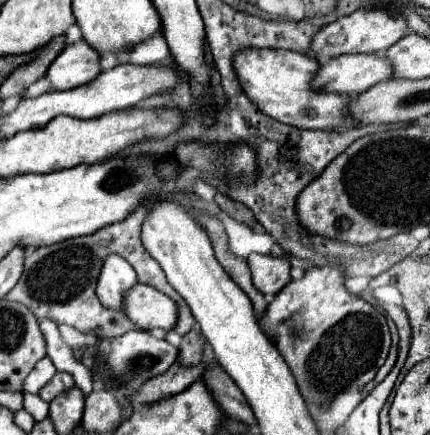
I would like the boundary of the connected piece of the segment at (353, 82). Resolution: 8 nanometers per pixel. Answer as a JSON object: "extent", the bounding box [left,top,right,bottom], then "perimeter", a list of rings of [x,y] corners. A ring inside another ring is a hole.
{"extent":[313,54,393,94],"perimeter":[[[341,54],[331,58],[313,80],[315,88],[333,90],[341,94],[365,92],[373,84],[391,78],[393,66],[383,54]]]}

